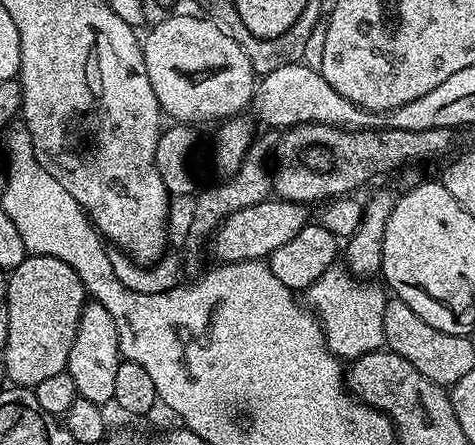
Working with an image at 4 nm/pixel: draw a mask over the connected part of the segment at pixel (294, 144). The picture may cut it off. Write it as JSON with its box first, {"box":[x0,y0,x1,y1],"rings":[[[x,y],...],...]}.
{"box":[272,123,455,203],"rings":[[[307,123],[282,132],[275,150],[272,192],[283,201],[314,203],[352,194],[376,173],[387,173],[407,161],[429,157],[445,149],[455,137],[452,129],[340,129],[338,125]]]}

